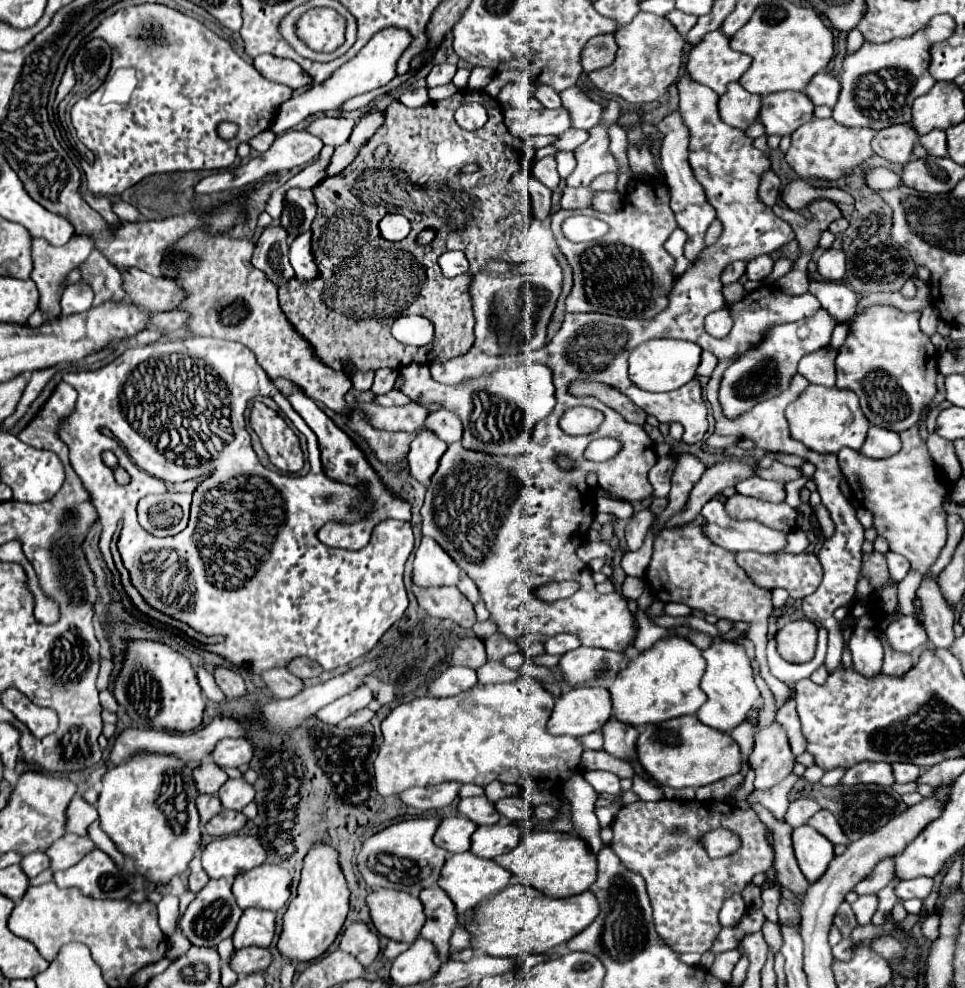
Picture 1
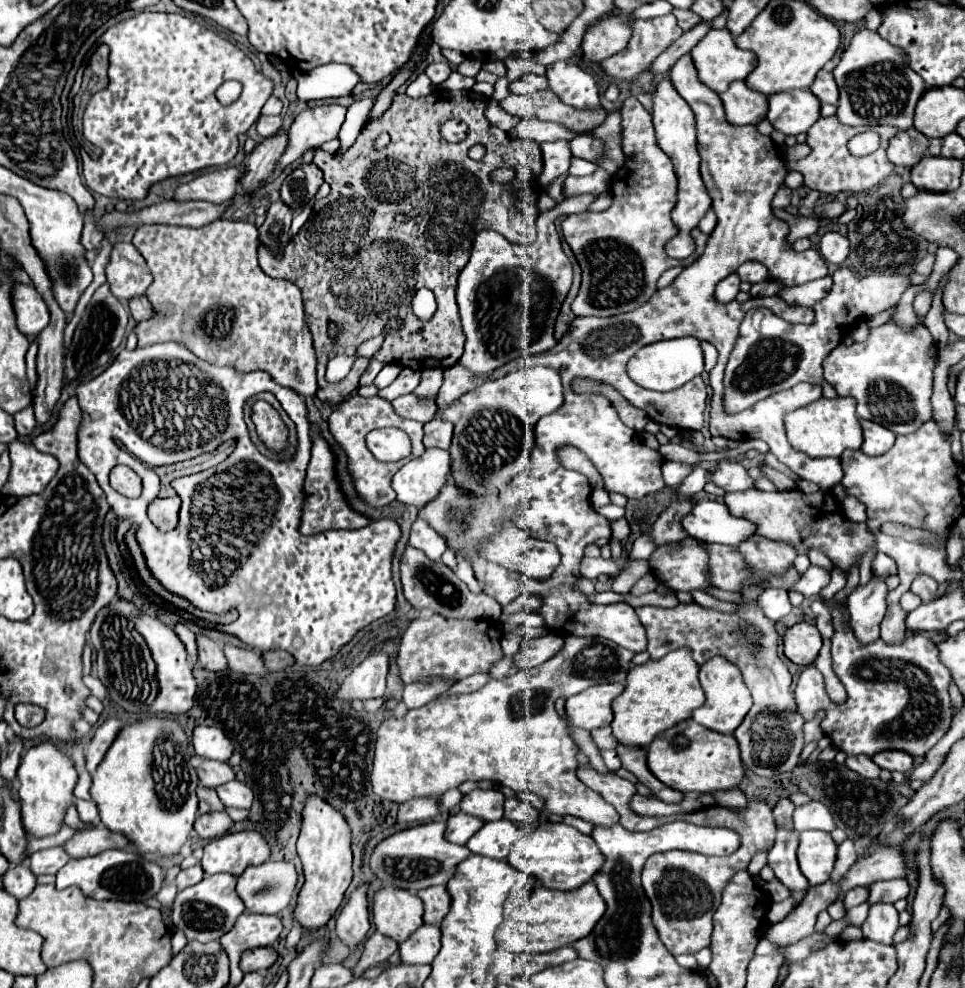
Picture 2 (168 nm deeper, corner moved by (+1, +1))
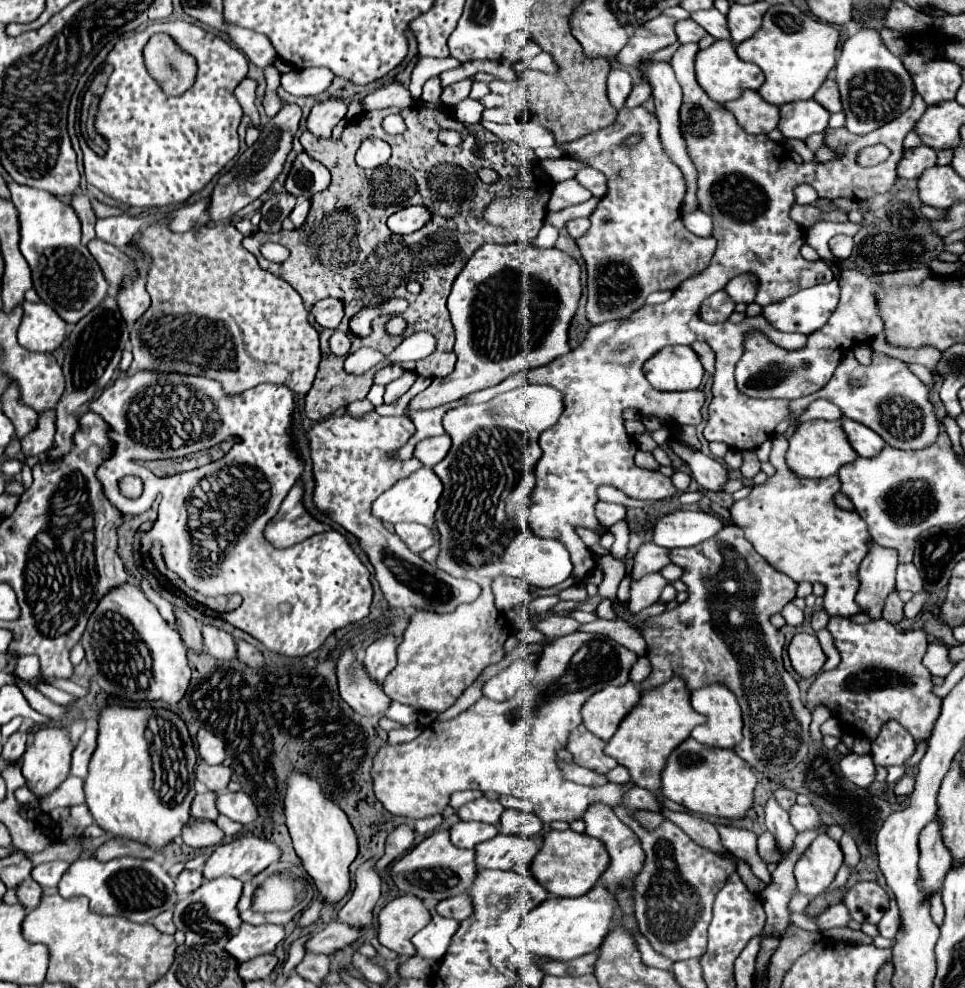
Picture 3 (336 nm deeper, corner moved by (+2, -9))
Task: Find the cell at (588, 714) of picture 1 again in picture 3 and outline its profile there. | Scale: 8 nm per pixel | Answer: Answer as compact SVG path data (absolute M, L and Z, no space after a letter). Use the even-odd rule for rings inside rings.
M632 681L622 687L606 687L592 695L580 709L582 725L596 737L608 741L624 715L638 703L636 699L640 699L640 691Z

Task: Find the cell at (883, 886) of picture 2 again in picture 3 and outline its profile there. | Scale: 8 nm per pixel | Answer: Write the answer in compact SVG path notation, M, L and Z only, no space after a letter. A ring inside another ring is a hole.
M860 881L846 893L844 905L850 909L852 919L858 923L878 923L888 909L890 897L876 881Z

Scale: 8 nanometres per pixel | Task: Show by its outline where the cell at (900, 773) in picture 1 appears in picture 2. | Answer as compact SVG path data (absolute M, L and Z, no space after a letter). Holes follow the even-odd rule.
M881 751L875 753L871 757L881 769L889 769L889 771L901 771L901 773L909 773L913 769L913 757L905 751Z

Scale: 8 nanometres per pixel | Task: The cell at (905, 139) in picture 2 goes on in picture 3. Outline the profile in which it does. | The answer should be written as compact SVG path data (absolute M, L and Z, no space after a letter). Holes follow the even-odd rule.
M920 145L920 147L904 151L896 171L898 171L898 177L902 179L918 179L922 171L932 167L934 163L936 163L936 151L932 147Z

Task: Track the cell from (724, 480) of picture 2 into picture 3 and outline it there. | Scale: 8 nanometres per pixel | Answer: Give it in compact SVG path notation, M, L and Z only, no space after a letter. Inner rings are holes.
M670 441L668 445L680 459L684 459L690 465L692 477L700 487L704 487L708 491L724 491L724 485L728 483L728 469L722 463L718 463L716 459L712 459L704 453L688 451L686 447L678 445L676 441Z

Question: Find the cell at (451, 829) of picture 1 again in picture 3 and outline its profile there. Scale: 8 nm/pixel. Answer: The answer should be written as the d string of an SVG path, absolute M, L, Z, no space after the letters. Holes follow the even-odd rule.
M458 821L452 829L452 845L462 847L462 849L474 849L478 843L492 839L494 835L498 835L498 827L496 825L484 825L484 823L466 823L466 821Z

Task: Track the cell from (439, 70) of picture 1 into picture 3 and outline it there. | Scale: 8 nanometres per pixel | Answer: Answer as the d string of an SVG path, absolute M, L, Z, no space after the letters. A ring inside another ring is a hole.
M432 77L424 83L424 91L422 91L422 101L424 103L440 103L440 95L442 95L442 85L440 85L440 77Z

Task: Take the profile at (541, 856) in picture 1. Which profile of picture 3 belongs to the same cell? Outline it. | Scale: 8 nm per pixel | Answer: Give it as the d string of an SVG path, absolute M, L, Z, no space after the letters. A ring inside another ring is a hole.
M550 831L542 839L542 847L530 865L532 877L556 897L580 897L588 893L600 875L608 869L610 857L598 839L574 831Z

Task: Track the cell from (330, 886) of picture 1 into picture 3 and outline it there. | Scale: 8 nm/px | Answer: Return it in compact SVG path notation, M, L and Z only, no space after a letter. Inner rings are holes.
M292 773L288 777L288 793L286 793L286 827L290 831L296 855L302 861L306 873L314 879L314 885L324 901L324 905L334 905L350 891L350 873L348 867L356 859L358 843L354 829L346 817L346 813L334 805L330 799L324 799L320 785L300 773Z

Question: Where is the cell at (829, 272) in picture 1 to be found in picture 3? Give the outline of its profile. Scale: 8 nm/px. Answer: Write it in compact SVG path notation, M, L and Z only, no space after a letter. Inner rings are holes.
M836 235L830 239L830 251L838 261L844 261L850 257L852 245L854 245L852 237L846 237L846 235Z

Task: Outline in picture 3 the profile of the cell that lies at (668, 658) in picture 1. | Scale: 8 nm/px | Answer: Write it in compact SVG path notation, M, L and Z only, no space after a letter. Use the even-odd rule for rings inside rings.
M672 675L672 679L662 683L660 687L642 691L640 701L620 723L618 731L612 735L612 739L608 741L604 751L630 771L630 777L636 787L644 787L644 789L652 791L672 811L684 812L686 810L684 805L668 801L660 793L660 771L662 771L670 751L674 747L678 747L684 739L688 739L690 731L700 723L704 723L704 715L694 711L694 707L690 705L690 691L688 691L684 679L680 679L680 675Z

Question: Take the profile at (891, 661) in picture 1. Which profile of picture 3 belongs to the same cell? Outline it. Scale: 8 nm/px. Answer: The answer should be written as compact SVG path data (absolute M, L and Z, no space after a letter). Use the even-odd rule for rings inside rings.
M894 591L894 593L890 593L888 599L886 599L886 607L884 607L882 617L884 617L888 623L900 623L900 621L904 619L902 607L904 607L904 603L898 599L898 595L896 595L896 591Z

